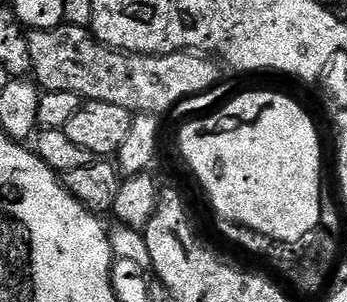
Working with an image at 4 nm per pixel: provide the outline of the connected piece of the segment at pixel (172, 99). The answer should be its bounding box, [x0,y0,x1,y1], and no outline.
[28,25,221,117]

